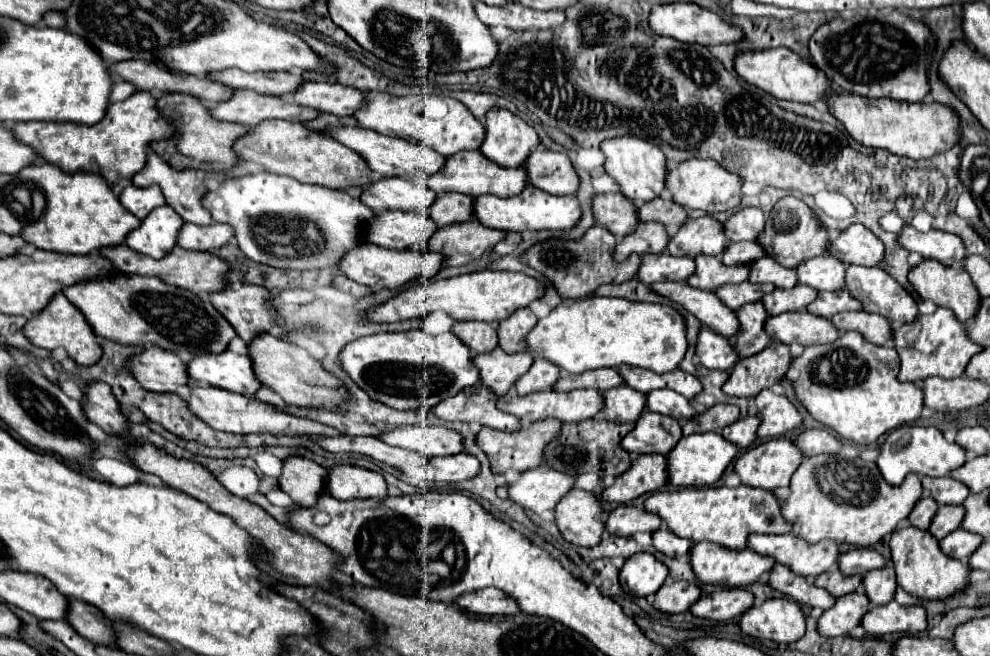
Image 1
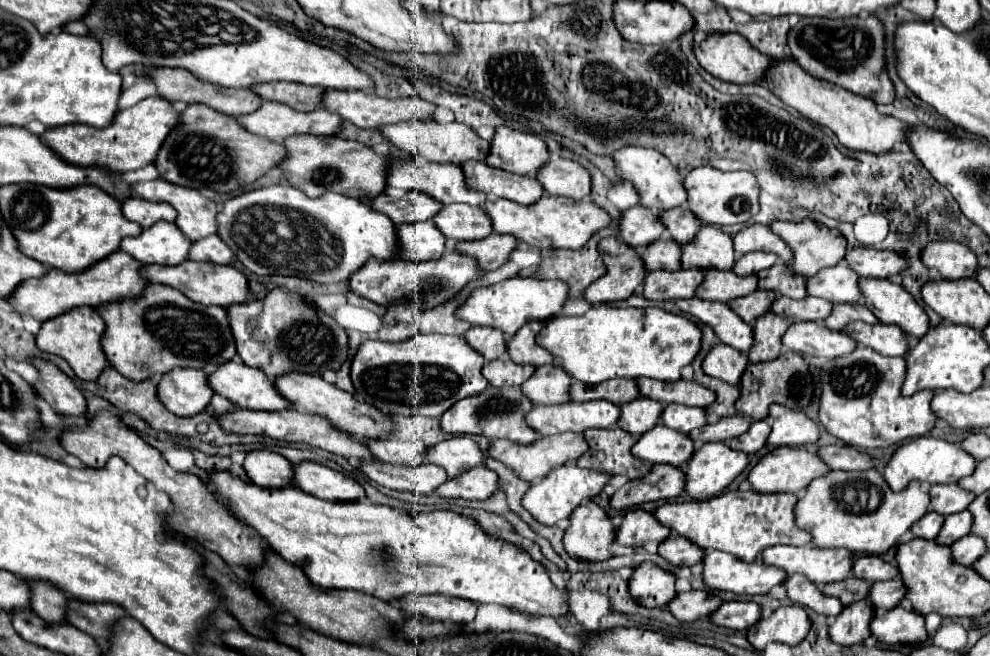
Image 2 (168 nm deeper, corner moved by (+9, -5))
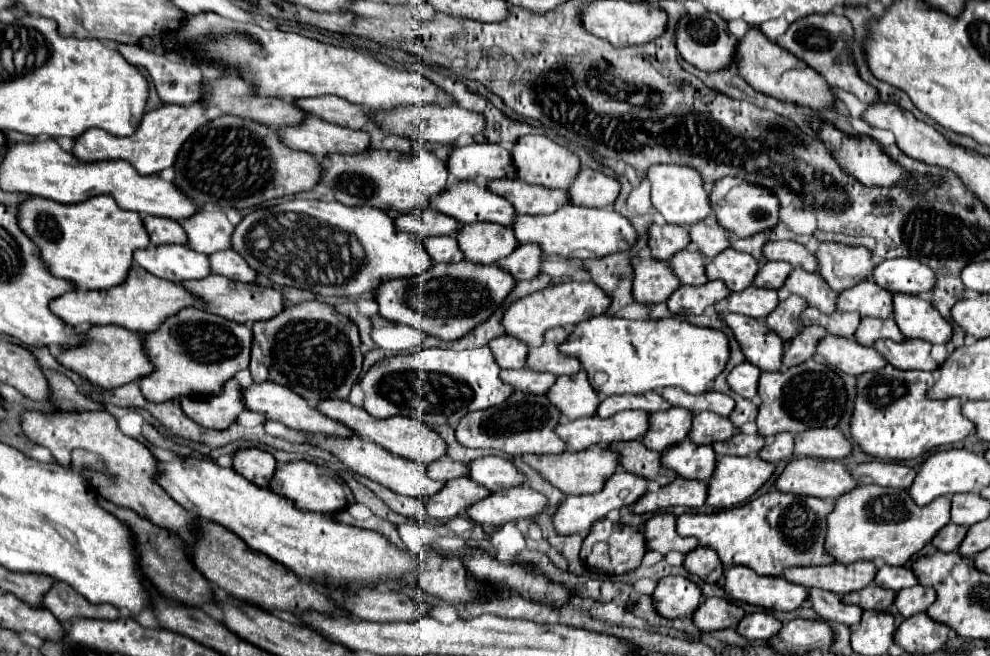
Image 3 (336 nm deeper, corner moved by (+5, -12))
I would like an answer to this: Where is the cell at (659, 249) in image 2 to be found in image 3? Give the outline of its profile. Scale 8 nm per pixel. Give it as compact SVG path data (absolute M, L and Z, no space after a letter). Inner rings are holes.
M694 247L676 253L668 265L682 285L702 285L708 281L704 273L704 257Z

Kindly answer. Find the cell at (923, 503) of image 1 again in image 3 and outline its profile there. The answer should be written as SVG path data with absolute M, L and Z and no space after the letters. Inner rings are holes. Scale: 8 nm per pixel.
M948 523L944 529L940 529L940 533L936 533L936 537L932 539L932 545L940 551L956 551L964 535L966 535L966 527Z

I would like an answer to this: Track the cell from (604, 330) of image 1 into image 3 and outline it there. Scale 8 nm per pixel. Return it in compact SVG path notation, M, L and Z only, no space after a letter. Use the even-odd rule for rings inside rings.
M674 316L658 321L632 321L618 317L592 317L574 327L574 331L560 345L560 351L568 357L576 357L582 369L588 373L590 385L604 395L624 395L624 393L646 393L662 391L664 387L682 387L688 393L704 393L716 375L722 373L728 361L728 339L722 331L696 327L688 321Z

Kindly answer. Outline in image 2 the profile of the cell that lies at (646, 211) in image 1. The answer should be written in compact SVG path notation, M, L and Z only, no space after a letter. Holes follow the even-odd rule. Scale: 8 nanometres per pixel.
M680 206L680 210L660 212L660 220L666 224L670 236L680 242L680 246L690 244L702 228L702 222L686 206Z

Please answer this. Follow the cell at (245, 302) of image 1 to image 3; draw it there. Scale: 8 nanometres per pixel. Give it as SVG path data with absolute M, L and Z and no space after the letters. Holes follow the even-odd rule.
M302 301L284 307L276 317L252 325L250 373L256 383L276 381L304 397L310 405L320 399L346 399L362 371L362 353L358 329L332 305L320 301Z

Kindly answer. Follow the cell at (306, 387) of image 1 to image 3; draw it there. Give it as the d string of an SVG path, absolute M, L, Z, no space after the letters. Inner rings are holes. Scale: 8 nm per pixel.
M324 399L324 401L318 401L316 409L322 411L324 415L328 415L330 419L336 419L338 423L344 423L356 435L372 439L376 445L388 449L392 455L398 455L398 457L404 457L404 459L412 459L412 461L420 461L422 465L428 465L428 463L436 461L438 457L442 457L446 453L446 445L440 439L440 435L434 433L430 427L426 427L418 419L400 417L400 415L388 417L388 419L378 419L378 417L372 417L362 407L356 407L356 405L352 405L352 403L344 401L344 399Z

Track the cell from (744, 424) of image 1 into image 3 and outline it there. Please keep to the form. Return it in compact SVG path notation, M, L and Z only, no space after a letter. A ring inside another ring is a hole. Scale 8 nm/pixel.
M778 433L776 437L766 441L766 445L758 453L758 457L764 461L770 461L770 463L778 463L780 459L788 459L792 455L792 447L794 447L794 435Z

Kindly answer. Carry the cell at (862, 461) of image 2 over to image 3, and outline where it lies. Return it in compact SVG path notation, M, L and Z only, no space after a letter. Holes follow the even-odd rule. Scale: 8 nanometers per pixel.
M870 461L870 463L860 463L856 469L850 469L852 477L856 477L858 485L882 485L882 487L902 487L908 489L912 485L912 479L916 475L914 469L908 469L902 463L894 461Z

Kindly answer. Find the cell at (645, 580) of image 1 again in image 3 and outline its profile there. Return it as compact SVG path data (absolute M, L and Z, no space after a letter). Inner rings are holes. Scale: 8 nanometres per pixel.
M682 575L662 577L652 593L656 613L660 613L660 617L666 619L692 615L700 605L700 599L700 589Z

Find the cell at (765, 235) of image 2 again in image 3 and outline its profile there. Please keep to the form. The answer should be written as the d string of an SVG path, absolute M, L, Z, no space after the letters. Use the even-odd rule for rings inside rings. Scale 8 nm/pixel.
M768 241L762 247L762 255L768 261L786 261L792 267L800 267L804 271L816 271L816 257L796 241Z

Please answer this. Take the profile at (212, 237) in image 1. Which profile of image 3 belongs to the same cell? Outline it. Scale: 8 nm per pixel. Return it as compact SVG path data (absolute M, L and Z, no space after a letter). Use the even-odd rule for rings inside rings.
M232 249L212 253L212 255L208 255L208 259L210 259L212 273L218 273L218 275L224 275L228 279L242 281L242 283L252 283L256 279L256 273L252 273L248 263Z

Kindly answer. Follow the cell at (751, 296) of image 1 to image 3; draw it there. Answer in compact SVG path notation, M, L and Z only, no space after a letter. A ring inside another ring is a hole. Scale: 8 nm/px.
M790 295L784 301L780 301L778 307L768 317L764 317L764 325L768 325L768 329L772 329L778 337L788 341L802 327L800 325L800 313L806 307L808 305L806 305L806 301L802 297Z

